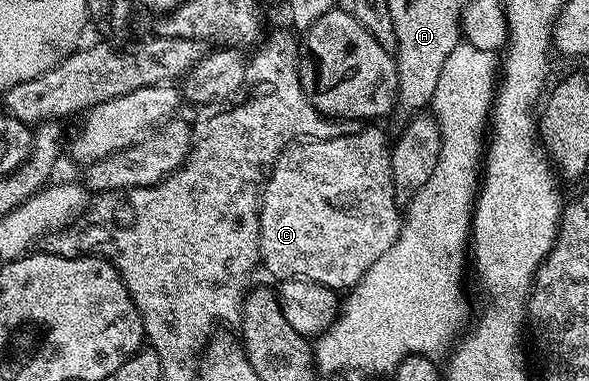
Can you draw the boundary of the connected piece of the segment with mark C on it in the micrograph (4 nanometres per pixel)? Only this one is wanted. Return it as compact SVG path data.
M365 125L362 127L365 127L362 131L360 128L354 130L351 135L336 135L333 139L311 139L294 142L286 147L282 151L281 156L278 157L277 163L274 165L268 179L266 179L263 188L265 204L260 204L259 207L261 213L260 262L263 264L263 267L266 267L274 275L274 280L306 279L312 283L321 283L324 287L348 289L360 281L363 273L367 273L367 269L371 269L371 265L375 265L375 261L379 261L379 257L383 257L383 253L387 253L387 249L391 249L391 245L395 245L395 241L401 232L403 211L398 204L395 197L395 189L393 188L393 174L391 173L391 161L389 160L391 139L388 139L377 128L377 125Z

